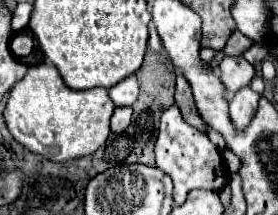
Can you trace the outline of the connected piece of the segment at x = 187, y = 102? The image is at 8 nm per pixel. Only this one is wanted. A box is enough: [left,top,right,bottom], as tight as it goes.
[176,75,206,131]

